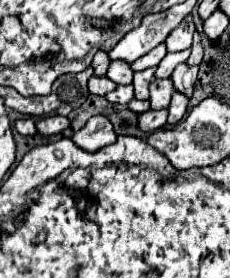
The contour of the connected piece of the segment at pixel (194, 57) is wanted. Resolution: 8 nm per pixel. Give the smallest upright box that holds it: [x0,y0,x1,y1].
[187,32,203,66]

